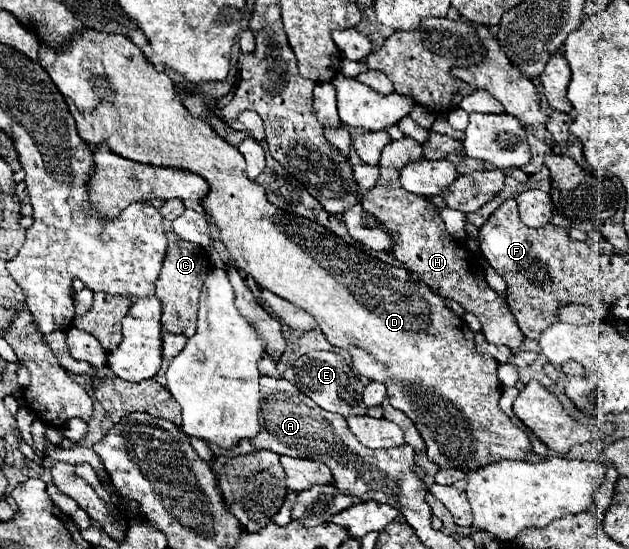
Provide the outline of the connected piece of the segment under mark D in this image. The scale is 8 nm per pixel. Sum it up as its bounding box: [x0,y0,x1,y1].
[39,30,533,472]

